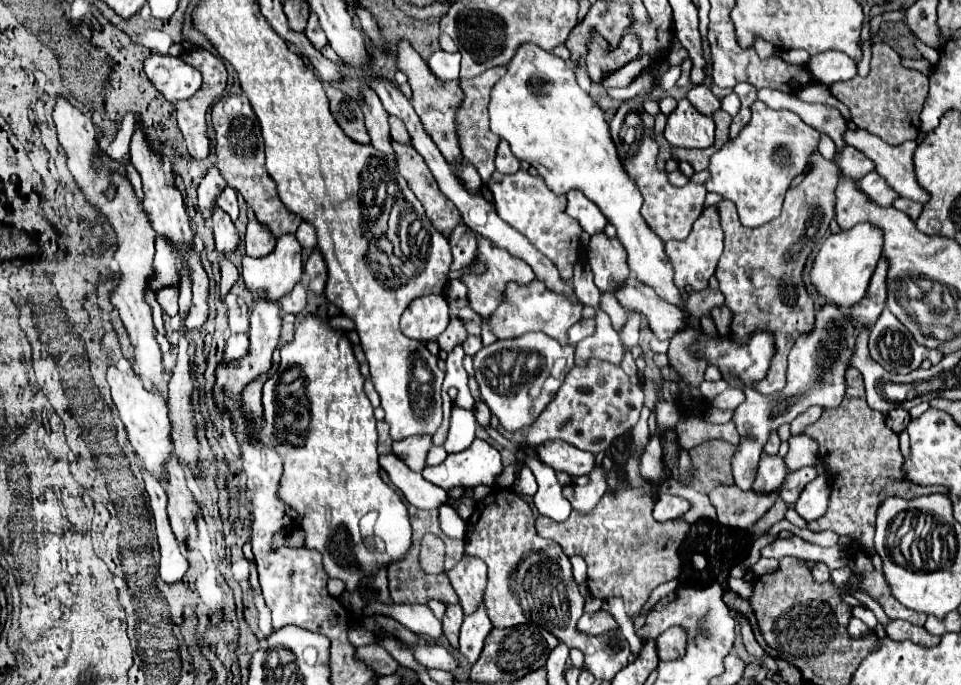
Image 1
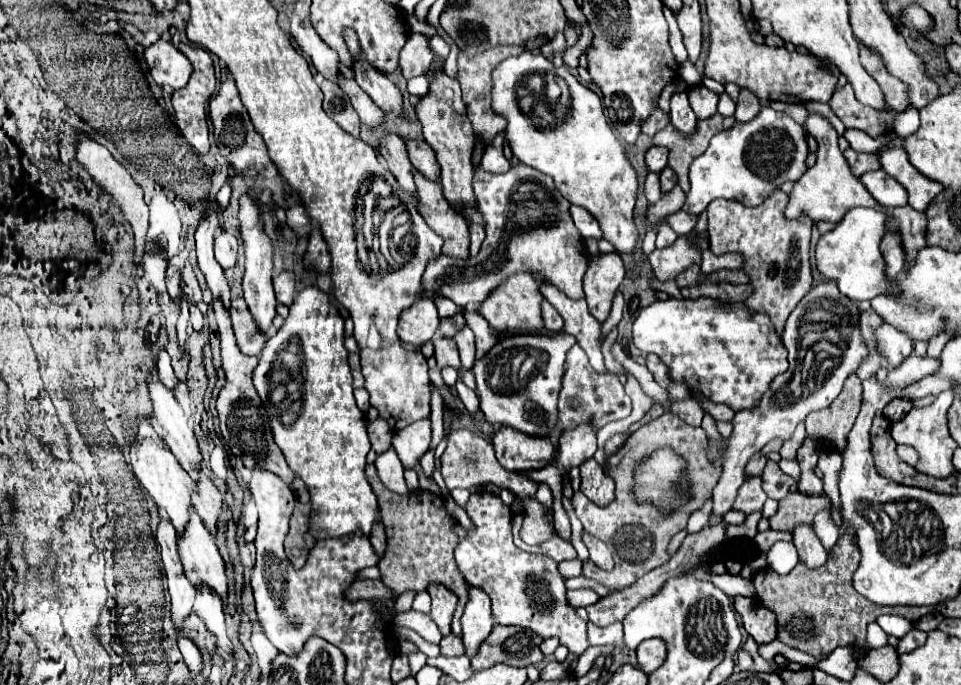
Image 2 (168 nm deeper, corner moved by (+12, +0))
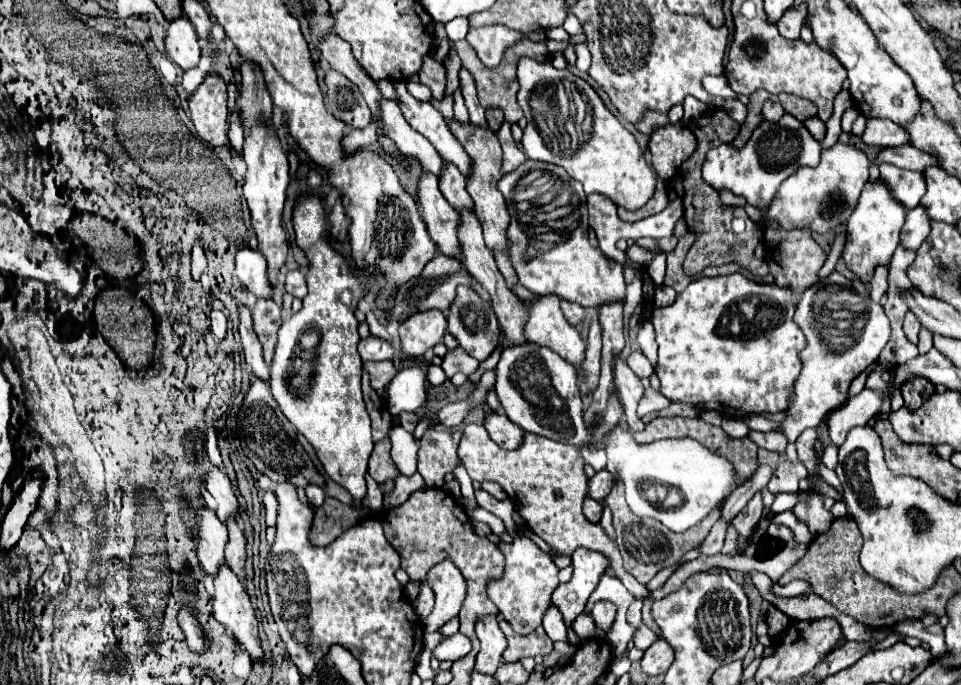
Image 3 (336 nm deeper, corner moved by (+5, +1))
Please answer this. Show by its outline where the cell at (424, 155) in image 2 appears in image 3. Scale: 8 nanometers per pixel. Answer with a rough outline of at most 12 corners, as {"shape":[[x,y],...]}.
{"shape":[[444,165],[440,191],[458,211],[474,213],[466,179]]}

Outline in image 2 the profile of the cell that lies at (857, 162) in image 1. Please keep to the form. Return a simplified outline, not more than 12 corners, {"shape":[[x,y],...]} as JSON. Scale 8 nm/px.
{"shape":[[843,152],[857,178],[879,168],[877,154]]}

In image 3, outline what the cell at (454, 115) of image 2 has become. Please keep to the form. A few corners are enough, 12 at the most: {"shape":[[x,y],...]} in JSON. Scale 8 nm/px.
{"shape":[[448,121],[466,153],[490,251],[508,253],[506,201],[496,187],[502,149],[490,129]]}

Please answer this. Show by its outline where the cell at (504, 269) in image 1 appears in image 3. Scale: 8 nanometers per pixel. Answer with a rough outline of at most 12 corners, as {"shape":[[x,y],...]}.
{"shape":[[556,295],[530,303],[528,341],[582,371],[584,339]]}

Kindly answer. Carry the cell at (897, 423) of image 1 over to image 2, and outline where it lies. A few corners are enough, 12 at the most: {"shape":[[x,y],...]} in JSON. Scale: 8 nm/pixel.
{"shape":[[893,400],[883,408],[889,422],[901,420],[911,408],[909,400]]}

